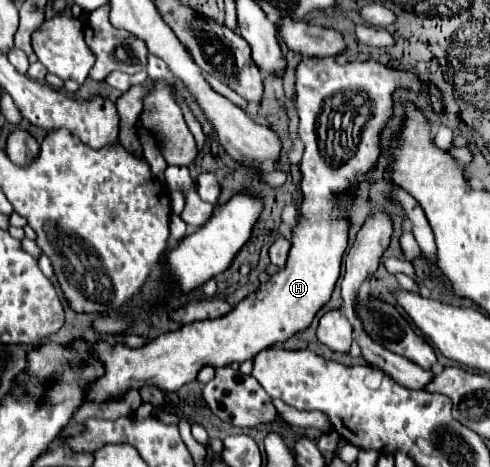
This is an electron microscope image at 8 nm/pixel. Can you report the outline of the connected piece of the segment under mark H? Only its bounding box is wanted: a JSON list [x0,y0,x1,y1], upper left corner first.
[16,57,444,403]

